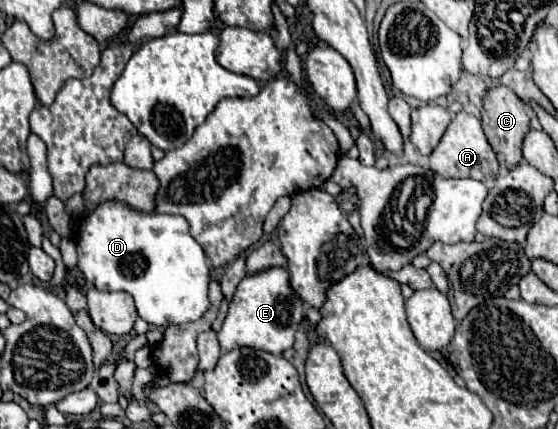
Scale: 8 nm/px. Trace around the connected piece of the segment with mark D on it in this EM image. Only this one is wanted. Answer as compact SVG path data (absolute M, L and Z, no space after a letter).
M105 202L81 220L81 234L77 236L77 268L85 280L99 290L125 290L133 296L139 316L157 326L167 328L171 324L187 324L199 320L209 308L209 262L203 248L189 232L189 222L183 216L167 214L141 214L127 208L123 202Z

